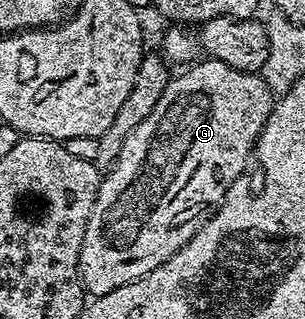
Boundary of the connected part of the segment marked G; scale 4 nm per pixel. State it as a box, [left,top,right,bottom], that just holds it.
[78,59,275,298]

